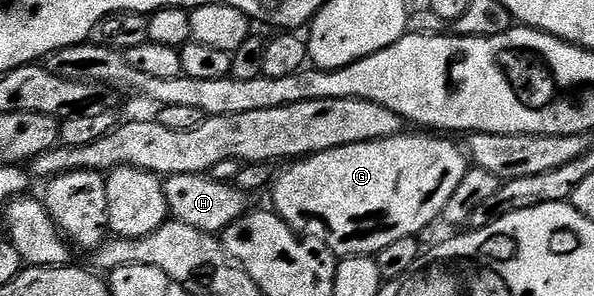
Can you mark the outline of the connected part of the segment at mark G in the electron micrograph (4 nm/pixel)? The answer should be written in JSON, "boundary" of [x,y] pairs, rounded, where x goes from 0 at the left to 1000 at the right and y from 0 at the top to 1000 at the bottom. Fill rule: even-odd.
{"boundary":[[[702,449],[709,456],[660,456],[650,470],[633,470],[623,483],[599,483],[598,490],[577,490],[556,510],[537,510],[530,524],[517,524],[498,544],[488,547],[473,581],[465,581],[463,601],[456,618],[456,649],[460,645],[458,709],[473,730],[475,747],[492,767],[502,794],[524,807],[535,807],[537,818],[547,821],[561,845],[561,858],[569,868],[586,868],[589,861],[625,861],[633,868],[640,848],[652,841],[663,814],[678,814],[707,797],[707,780],[714,767],[722,767],[729,750],[742,740],[742,713],[753,693],[759,652],[766,652],[773,611],[779,611],[786,574],[786,524],[781,507],[776,510],[761,483],[761,466],[744,463],[736,449]]]}

